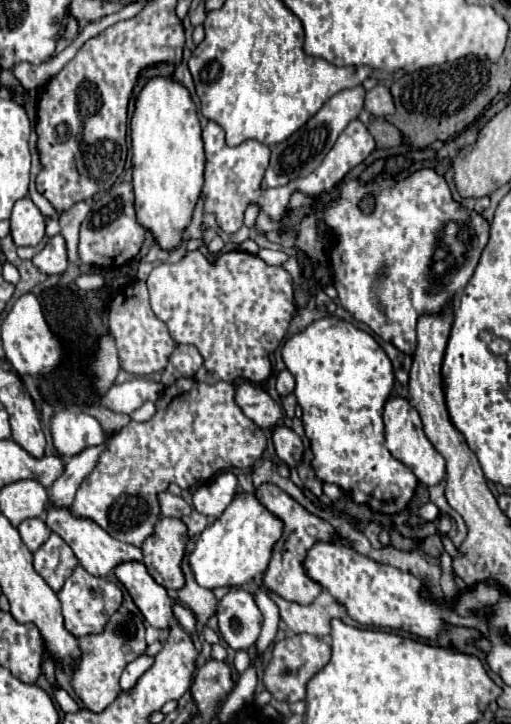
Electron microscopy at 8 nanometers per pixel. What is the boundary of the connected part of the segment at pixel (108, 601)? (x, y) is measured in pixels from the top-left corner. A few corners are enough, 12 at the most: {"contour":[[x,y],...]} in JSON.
{"contour":[[75,567],[57,593],[65,629],[101,633],[123,593]]}

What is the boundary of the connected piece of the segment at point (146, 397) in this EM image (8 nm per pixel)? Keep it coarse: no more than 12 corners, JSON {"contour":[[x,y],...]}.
{"contour":[[137,377],[113,385],[103,405],[133,413],[145,401],[157,401],[165,385]]}

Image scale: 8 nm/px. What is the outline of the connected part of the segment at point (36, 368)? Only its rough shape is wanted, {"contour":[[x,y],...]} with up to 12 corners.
{"contour":[[35,295],[19,297],[1,323],[5,357],[19,375],[63,359]]}

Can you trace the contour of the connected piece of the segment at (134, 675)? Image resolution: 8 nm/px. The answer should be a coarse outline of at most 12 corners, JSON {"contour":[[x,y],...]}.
{"contour":[[141,655],[121,675],[121,689],[131,689],[153,665],[153,657]]}

